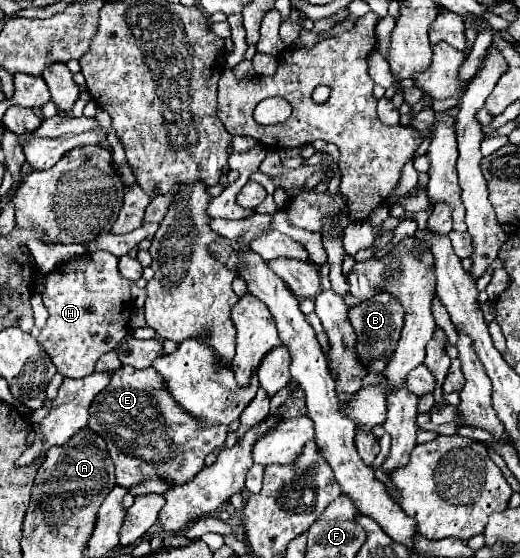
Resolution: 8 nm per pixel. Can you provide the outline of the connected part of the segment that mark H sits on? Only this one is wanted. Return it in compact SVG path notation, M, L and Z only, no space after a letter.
M97 250L61 264L49 274L43 290L43 304L49 320L37 342L49 354L57 372L69 378L83 378L93 372L95 362L105 352L111 352L127 334L129 316L133 310L131 280L125 280L117 270L117 256Z

